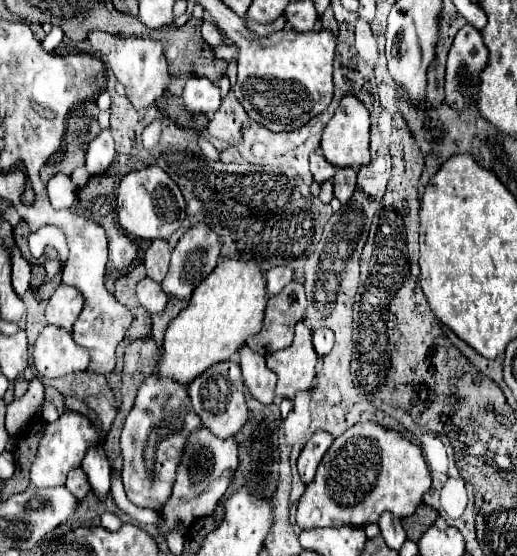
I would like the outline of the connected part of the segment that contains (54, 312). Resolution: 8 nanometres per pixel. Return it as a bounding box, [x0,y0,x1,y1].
[45,284,83,334]

